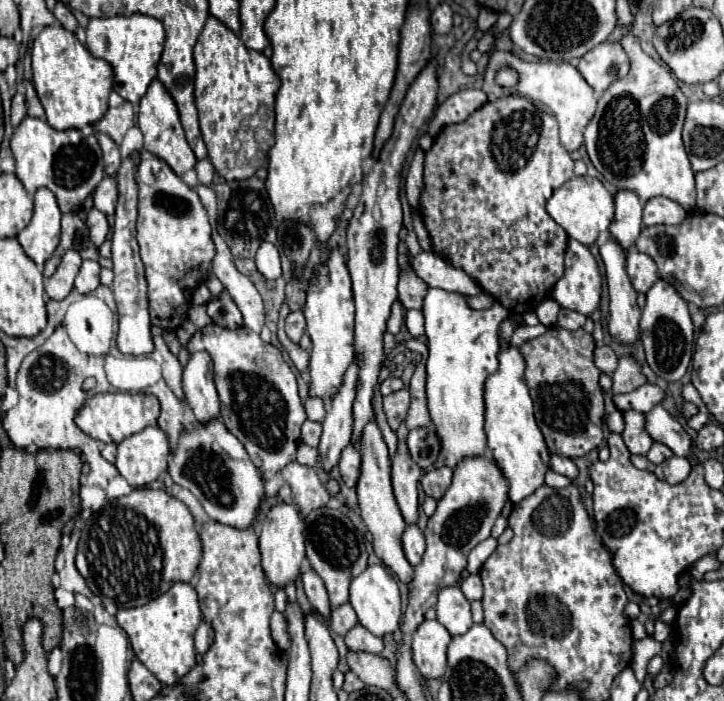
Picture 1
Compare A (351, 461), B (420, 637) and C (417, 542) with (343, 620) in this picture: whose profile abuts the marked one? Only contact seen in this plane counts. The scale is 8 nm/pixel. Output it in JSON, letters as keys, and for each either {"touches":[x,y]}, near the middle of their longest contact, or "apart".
{"A":"apart","B":"apart","C":"apart"}

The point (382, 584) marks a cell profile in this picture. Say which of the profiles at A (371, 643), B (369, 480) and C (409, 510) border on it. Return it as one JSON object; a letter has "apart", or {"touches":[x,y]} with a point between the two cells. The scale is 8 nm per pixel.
{"A":{"touches":[368,630]},"B":{"touches":[390,571]},"C":"apart"}

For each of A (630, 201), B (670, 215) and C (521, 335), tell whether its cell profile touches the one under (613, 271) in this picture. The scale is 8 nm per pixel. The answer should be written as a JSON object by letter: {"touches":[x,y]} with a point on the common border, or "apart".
{"A":{"touches":[618,244]},"B":"apart","C":"apart"}

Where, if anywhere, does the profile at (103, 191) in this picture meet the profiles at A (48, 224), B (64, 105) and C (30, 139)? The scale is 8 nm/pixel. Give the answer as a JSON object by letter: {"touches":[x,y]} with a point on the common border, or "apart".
{"A":"apart","B":"apart","C":{"touches":[98,183]}}

